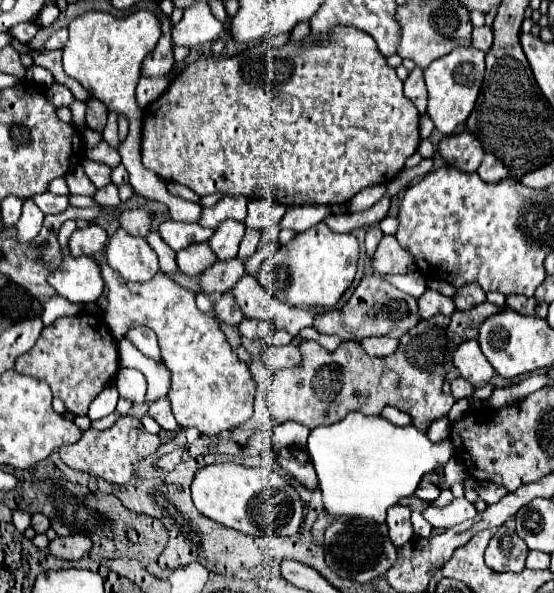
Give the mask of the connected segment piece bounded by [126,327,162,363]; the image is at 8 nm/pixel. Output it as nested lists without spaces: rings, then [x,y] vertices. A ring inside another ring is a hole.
[[[140,327],[140,329],[130,329],[130,331],[126,333],[126,337],[130,337],[132,343],[138,343],[136,347],[140,347],[140,351],[142,351],[146,357],[154,359],[156,363],[162,363],[162,353],[160,353],[156,335],[154,335],[152,331],[148,331],[148,329],[144,329],[144,327]]]

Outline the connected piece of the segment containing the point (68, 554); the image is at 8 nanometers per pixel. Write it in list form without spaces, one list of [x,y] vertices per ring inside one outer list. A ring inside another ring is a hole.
[[[72,535],[72,537],[56,537],[48,545],[50,553],[58,559],[66,561],[78,561],[90,555],[92,541],[86,535]]]

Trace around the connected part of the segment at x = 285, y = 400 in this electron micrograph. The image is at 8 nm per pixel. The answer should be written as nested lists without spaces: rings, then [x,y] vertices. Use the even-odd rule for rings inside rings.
[[[484,301],[470,311],[456,311],[452,317],[436,315],[424,319],[400,339],[396,355],[388,357],[370,357],[356,341],[342,341],[336,351],[326,351],[318,341],[302,341],[302,361],[296,367],[280,369],[272,375],[266,395],[270,415],[276,423],[294,421],[308,429],[316,429],[342,421],[350,411],[380,415],[382,409],[390,405],[408,413],[416,429],[426,431],[430,421],[444,417],[456,403],[454,397],[442,393],[446,373],[454,367],[452,355],[456,347],[462,341],[478,339],[478,329],[484,319],[504,309],[506,307]]]

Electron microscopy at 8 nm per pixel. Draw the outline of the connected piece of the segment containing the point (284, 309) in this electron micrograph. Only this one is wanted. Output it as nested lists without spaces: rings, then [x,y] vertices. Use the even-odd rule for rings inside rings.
[[[244,275],[232,289],[230,289],[236,305],[242,309],[244,317],[252,319],[266,319],[276,325],[276,329],[292,331],[292,337],[298,335],[300,329],[312,327],[314,315],[306,309],[292,307],[288,303],[280,303],[274,299],[256,279]]]

